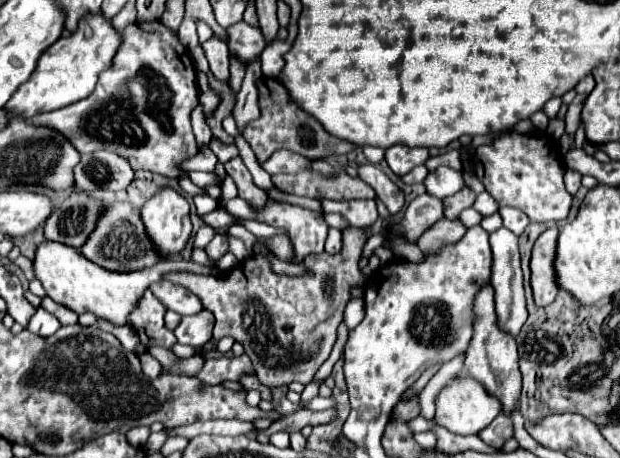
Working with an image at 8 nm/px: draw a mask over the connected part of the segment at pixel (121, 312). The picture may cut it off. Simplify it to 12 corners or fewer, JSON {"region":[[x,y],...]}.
{"region":[[58,242],[34,258],[46,296],[76,314],[128,324],[166,272],[224,274],[192,260],[110,272]]}

